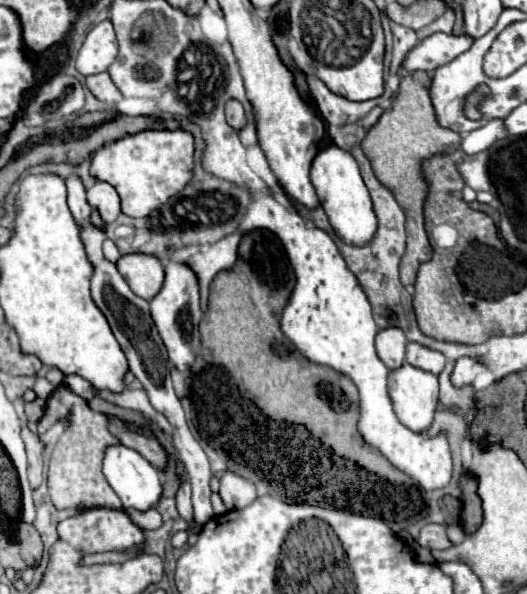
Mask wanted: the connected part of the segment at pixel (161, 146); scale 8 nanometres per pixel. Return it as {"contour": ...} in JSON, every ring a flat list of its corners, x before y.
{"contour":[[146,130,128,134,112,146,102,146,92,156,90,172,98,180,112,184,122,200,122,212,134,218,148,216,158,204,176,196,192,178,192,134,184,130]]}

